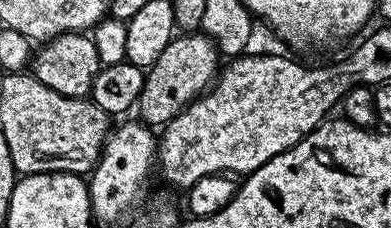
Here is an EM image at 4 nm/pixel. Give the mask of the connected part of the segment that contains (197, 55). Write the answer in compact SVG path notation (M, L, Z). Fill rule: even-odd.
M181 33L173 38L145 71L143 91L135 108L136 114L141 114L140 122L153 129L164 128L188 103L204 95L219 74L217 51L218 44L204 33Z

